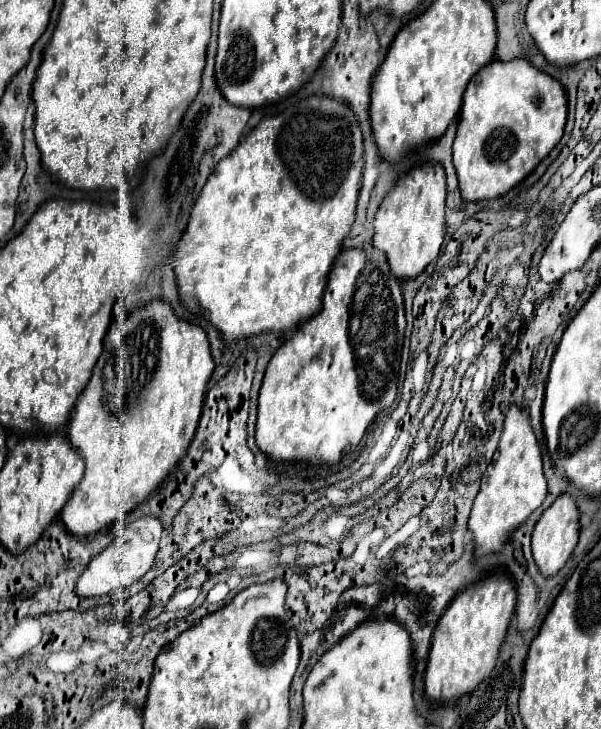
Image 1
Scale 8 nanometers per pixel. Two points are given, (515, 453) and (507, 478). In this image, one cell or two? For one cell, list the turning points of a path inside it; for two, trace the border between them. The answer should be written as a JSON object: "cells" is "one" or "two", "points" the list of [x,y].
{"cells":"one","points":[[503,473]]}

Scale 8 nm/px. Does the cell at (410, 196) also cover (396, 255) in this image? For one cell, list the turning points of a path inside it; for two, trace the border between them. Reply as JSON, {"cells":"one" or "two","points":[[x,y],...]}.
{"cells":"one","points":[[396,253]]}

